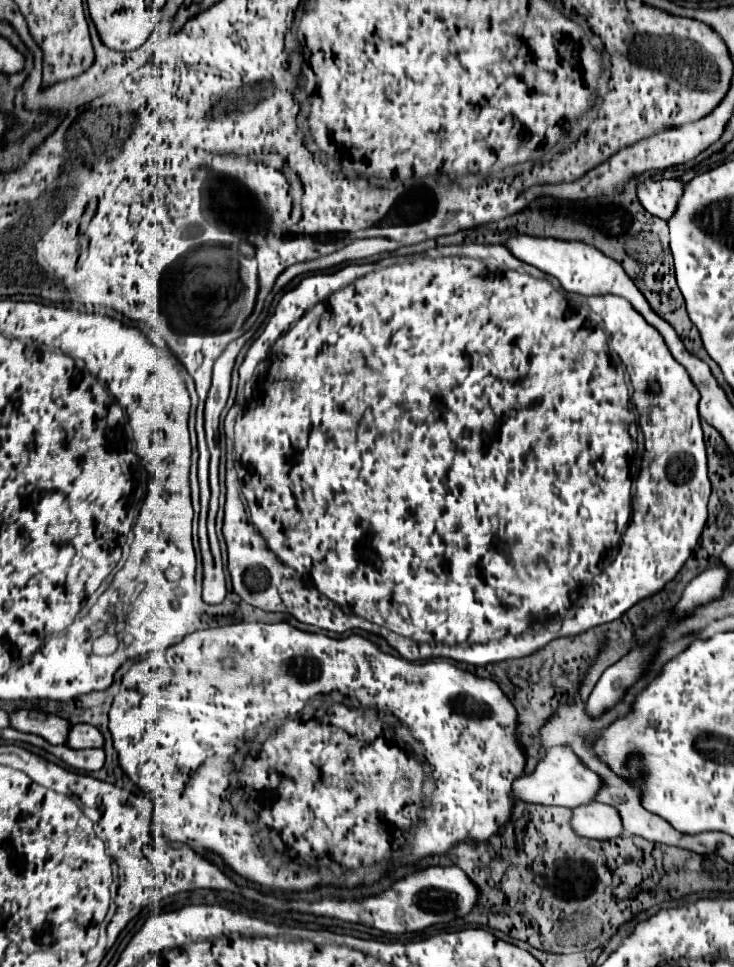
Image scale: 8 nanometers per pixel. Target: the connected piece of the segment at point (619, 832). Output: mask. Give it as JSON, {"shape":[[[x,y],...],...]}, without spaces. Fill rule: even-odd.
{"shape":[[[585,804],[573,810],[573,828],[577,834],[597,840],[609,840],[625,836],[625,830],[621,828],[621,818],[617,816],[615,808],[609,808],[609,804]]]}

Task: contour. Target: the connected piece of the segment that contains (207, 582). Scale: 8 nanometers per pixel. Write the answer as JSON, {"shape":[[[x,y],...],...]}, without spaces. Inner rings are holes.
{"shape":[[[209,536],[201,538],[201,556],[203,556],[203,600],[207,604],[219,604],[223,602],[227,590],[225,590],[225,574],[223,568],[217,566],[211,548],[209,548]]]}

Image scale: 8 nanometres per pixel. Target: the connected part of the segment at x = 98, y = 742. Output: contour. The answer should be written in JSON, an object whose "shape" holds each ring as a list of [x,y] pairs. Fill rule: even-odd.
{"shape":[[[73,724],[69,728],[69,740],[65,742],[69,748],[103,748],[103,738],[99,736],[99,730],[91,724]]]}

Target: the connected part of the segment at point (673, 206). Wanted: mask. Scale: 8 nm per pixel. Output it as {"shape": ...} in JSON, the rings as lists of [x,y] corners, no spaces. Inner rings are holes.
{"shape":[[[645,180],[639,184],[639,202],[653,216],[669,220],[677,210],[677,200],[683,190],[685,184],[681,180]]]}

